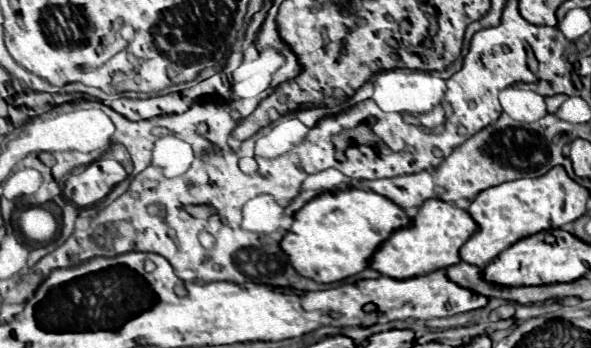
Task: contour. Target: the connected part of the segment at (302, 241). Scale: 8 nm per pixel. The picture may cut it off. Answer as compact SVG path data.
M336 189L316 195L296 215L282 239L294 269L318 283L338 283L370 267L372 255L398 229L410 227L412 219L394 201L366 189Z

